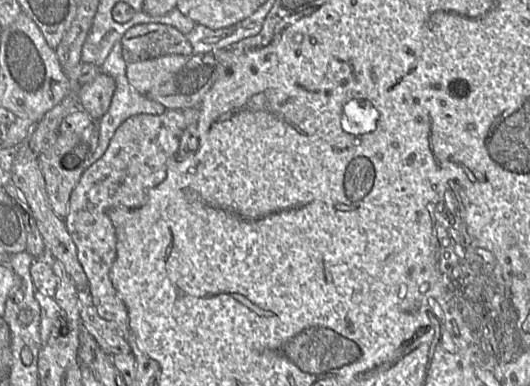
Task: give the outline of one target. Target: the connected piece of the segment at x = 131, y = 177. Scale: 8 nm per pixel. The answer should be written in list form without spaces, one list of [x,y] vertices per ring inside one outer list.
[[[191,107],[166,109],[160,115],[137,114],[126,119],[115,131],[105,154],[85,170],[70,196],[68,213],[64,220],[76,245],[79,262],[88,278],[87,291],[92,304],[101,318],[118,325],[132,345],[128,310],[110,279],[110,271],[116,259],[117,237],[107,211],[119,207],[137,209],[147,202],[150,192],[166,178],[168,160],[174,155],[179,155],[180,138],[184,130],[191,124],[197,124],[199,115],[200,108]]]

